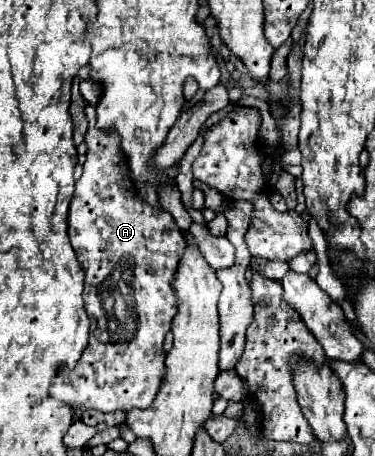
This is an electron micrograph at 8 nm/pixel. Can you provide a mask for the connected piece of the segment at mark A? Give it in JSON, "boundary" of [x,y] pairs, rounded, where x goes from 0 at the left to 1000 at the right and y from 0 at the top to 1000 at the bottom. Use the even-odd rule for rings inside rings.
{"boundary":[[[229,230],[224,248],[235,261],[235,287],[224,300],[235,327],[219,388],[203,397],[203,423],[181,463],[181,515],[208,577],[229,599],[224,660],[229,682],[256,700],[256,721],[240,730],[240,752],[197,809],[165,809],[165,818],[144,827],[144,844],[133,844],[133,866],[192,888],[197,914],[213,914],[229,897],[299,906],[357,893],[389,897],[405,888],[437,836],[437,735],[453,726],[453,708],[475,686],[475,656],[459,616],[469,607],[475,572],[501,542],[464,476],[395,450],[368,428],[320,327],[320,300],[309,292],[272,292],[256,279],[251,230]]]}

